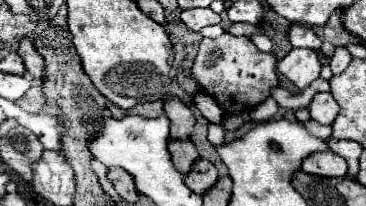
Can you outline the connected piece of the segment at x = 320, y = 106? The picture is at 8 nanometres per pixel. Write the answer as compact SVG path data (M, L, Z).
M327 92L323 94L317 94L313 98L313 104L309 104L309 112L311 112L311 118L319 124L333 124L333 120L337 118L339 114L339 108L337 108L337 102L333 100L333 96Z

